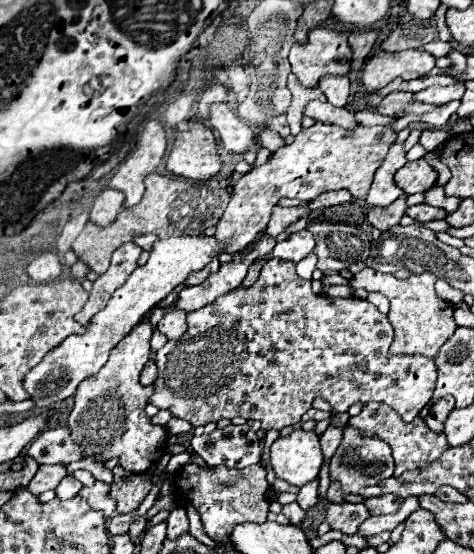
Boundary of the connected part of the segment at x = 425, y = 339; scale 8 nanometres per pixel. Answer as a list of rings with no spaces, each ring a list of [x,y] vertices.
[[[366,267],[350,279],[350,285],[358,285],[358,281],[366,291],[380,291],[390,301],[388,321],[394,329],[394,339],[390,345],[392,355],[424,355],[434,359],[438,349],[458,327],[454,321],[454,307],[436,295],[436,275],[410,275],[408,279],[400,281],[394,275],[384,275]]]

